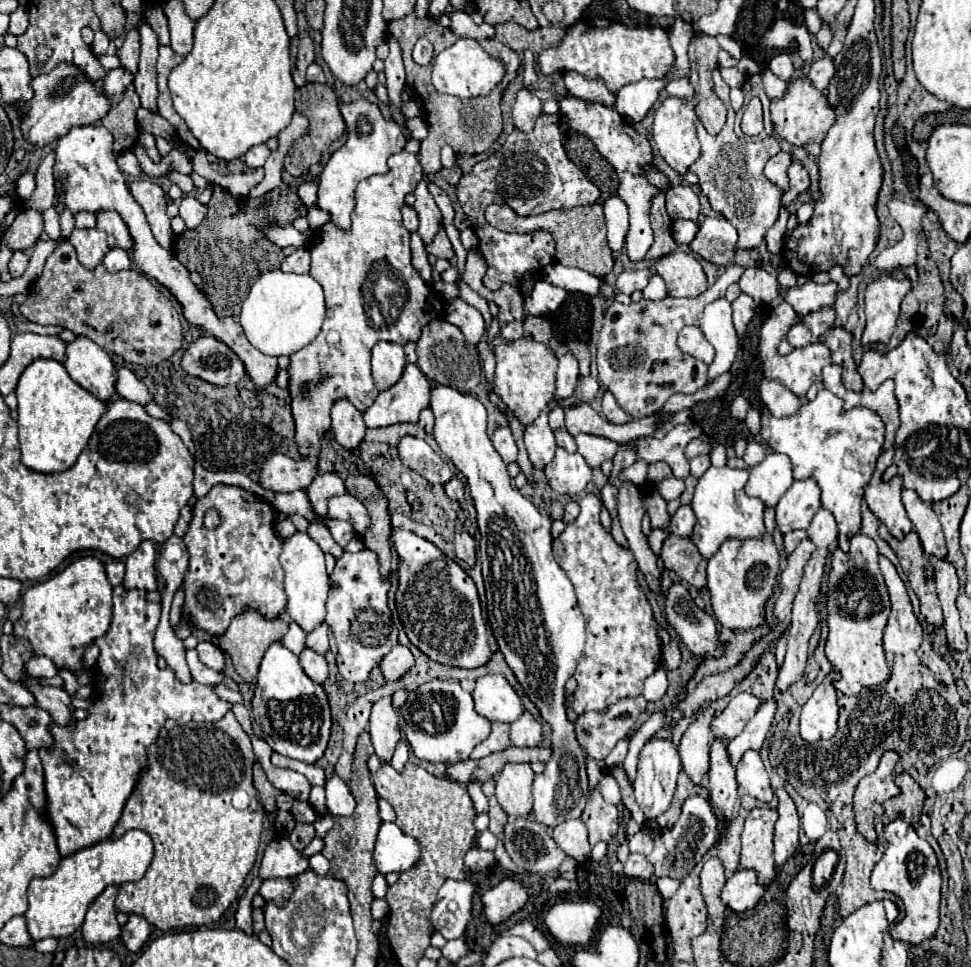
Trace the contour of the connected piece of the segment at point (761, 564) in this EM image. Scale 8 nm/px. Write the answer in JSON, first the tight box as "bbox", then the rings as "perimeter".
{"bbox":[707,535,779,631],"perimeter":[[[765,535],[763,539],[729,539],[721,545],[721,549],[709,559],[707,565],[707,587],[711,593],[711,603],[717,621],[723,627],[729,627],[733,631],[749,631],[765,623],[765,605],[769,597],[773,595],[773,587],[777,583],[777,573],[779,573],[779,551],[771,539],[771,535]]]}

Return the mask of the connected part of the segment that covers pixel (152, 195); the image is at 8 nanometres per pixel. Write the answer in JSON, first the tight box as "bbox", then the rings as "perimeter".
{"bbox":[129,179,173,249],"perimeter":[[[151,179],[133,181],[129,185],[129,189],[131,189],[131,195],[135,197],[135,201],[143,207],[143,213],[147,215],[147,221],[151,225],[151,231],[153,231],[157,243],[165,249],[171,249],[173,231],[171,231],[171,219],[167,215],[167,201],[165,201],[163,189]]]}

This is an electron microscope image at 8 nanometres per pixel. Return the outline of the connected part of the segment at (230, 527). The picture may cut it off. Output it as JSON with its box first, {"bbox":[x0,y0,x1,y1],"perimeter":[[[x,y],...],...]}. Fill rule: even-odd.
{"bbox":[183,485,287,635],"perimeter":[[[215,485],[205,497],[197,499],[193,507],[193,519],[189,531],[183,537],[189,551],[189,569],[185,573],[183,583],[185,583],[185,609],[195,617],[199,629],[211,635],[223,635],[231,619],[249,605],[259,607],[261,613],[269,619],[285,611],[287,598],[284,591],[284,571],[279,563],[281,539],[273,533],[273,521],[275,521],[273,507],[261,497],[241,487]],[[211,507],[215,507],[221,513],[221,525],[213,531],[203,527],[203,515]]]}

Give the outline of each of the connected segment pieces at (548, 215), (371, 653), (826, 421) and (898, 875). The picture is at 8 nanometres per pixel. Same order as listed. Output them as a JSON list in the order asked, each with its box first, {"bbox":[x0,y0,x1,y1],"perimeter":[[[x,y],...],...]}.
[{"bbox":[485,203,613,277],"perimeter":[[[601,203],[593,205],[579,205],[573,209],[551,209],[539,215],[517,215],[509,205],[489,205],[485,210],[486,221],[500,231],[515,231],[515,233],[531,233],[537,229],[547,229],[553,233],[557,241],[557,251],[555,251],[555,261],[567,267],[579,267],[585,269],[597,277],[607,275],[613,269],[613,255],[607,243],[607,223],[605,223],[605,213]]]},{"bbox":[325,549,397,683],"perimeter":[[[363,549],[357,553],[343,551],[329,579],[331,587],[325,623],[329,625],[329,631],[337,643],[339,673],[343,679],[359,683],[369,677],[369,671],[379,665],[379,661],[397,643],[397,629],[393,627],[391,611],[387,607],[391,575],[381,577],[379,557],[373,551]]]},{"bbox":[761,389,885,551],"perimeter":[[[821,389],[813,401],[803,403],[797,413],[789,417],[775,417],[771,411],[765,407],[763,409],[763,427],[761,427],[761,437],[763,441],[777,453],[785,453],[791,459],[793,465],[793,477],[795,479],[805,479],[813,477],[817,485],[821,487],[821,505],[829,509],[835,515],[837,527],[839,527],[839,547],[843,551],[849,549],[849,539],[859,533],[861,529],[861,501],[863,501],[863,487],[869,481],[869,471],[873,471],[875,461],[879,453],[883,451],[883,437],[885,437],[885,423],[873,409],[857,407],[851,411],[843,411],[843,401],[835,397],[831,391]]]},{"bbox":[871,817,941,945],"perimeter":[[[897,817],[895,821],[891,821],[889,825],[885,825],[885,837],[887,837],[887,851],[883,853],[881,861],[875,865],[873,873],[871,873],[871,887],[873,889],[883,889],[883,891],[891,891],[897,897],[901,897],[901,901],[905,903],[905,917],[901,919],[901,923],[897,923],[895,927],[891,927],[891,935],[893,939],[901,939],[901,941],[909,941],[913,945],[929,939],[935,935],[937,927],[939,927],[939,899],[941,899],[941,871],[937,869],[937,855],[931,849],[931,845],[927,841],[923,841],[915,829],[905,823],[901,817]]]}]

